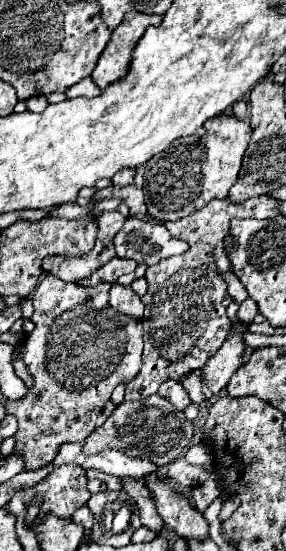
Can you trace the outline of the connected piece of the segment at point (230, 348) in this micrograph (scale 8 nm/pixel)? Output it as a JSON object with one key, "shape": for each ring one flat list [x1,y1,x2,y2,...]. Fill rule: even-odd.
{"shape":[[239,322,235,330,231,330,231,336,225,340,225,344,217,350,215,356,209,358,209,362,205,364,205,368,201,370,203,372,203,380,209,382,213,394,217,396,225,386,227,382,231,380,231,376,241,368,243,364,243,354,245,354,245,340,241,338,243,332,249,330,249,324,243,324]]}

